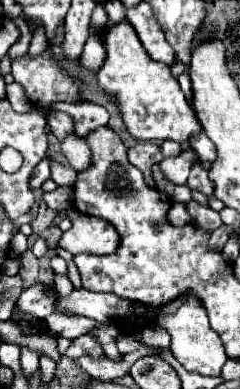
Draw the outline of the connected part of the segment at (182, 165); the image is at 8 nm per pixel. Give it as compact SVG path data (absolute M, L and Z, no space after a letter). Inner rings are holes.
M182 150L174 158L164 158L160 162L160 168L164 170L164 174L168 176L170 182L174 182L174 184L186 184L190 168L196 162L198 162L198 154L194 150Z

